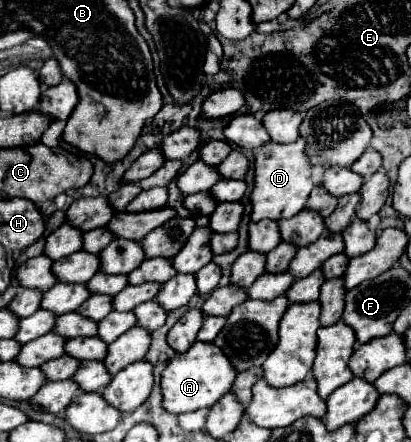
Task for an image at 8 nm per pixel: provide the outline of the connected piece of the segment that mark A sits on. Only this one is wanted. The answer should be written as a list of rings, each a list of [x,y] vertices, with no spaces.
[[[195,342],[183,354],[177,354],[161,376],[161,390],[163,390],[163,408],[171,414],[193,412],[201,408],[209,408],[223,394],[231,390],[231,382],[235,382],[237,370],[227,362],[227,356],[213,344],[213,342]]]

